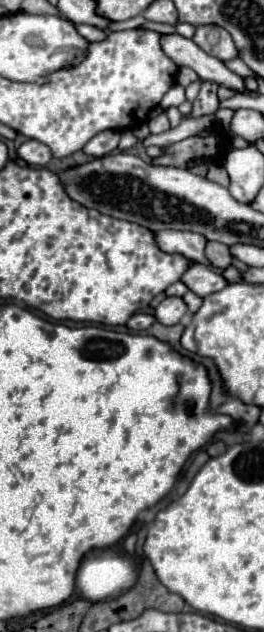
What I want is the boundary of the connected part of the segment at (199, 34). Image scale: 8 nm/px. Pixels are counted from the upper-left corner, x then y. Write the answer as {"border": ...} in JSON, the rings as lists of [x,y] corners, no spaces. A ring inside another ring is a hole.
{"border":[[[205,24],[197,26],[193,42],[203,48],[207,54],[219,58],[219,60],[231,60],[237,58],[237,48],[231,40],[231,34],[215,24]]]}

